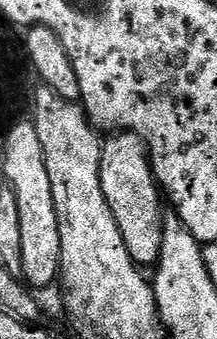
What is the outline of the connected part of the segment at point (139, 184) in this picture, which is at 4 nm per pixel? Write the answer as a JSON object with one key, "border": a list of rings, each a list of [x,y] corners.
{"border":[[[116,132],[105,137],[100,147],[100,179],[102,196],[106,196],[110,212],[114,212],[114,220],[118,224],[118,232],[122,232],[126,252],[130,252],[137,266],[155,267],[162,244],[162,191],[152,172],[150,155],[144,141],[136,134],[127,132]]]}

